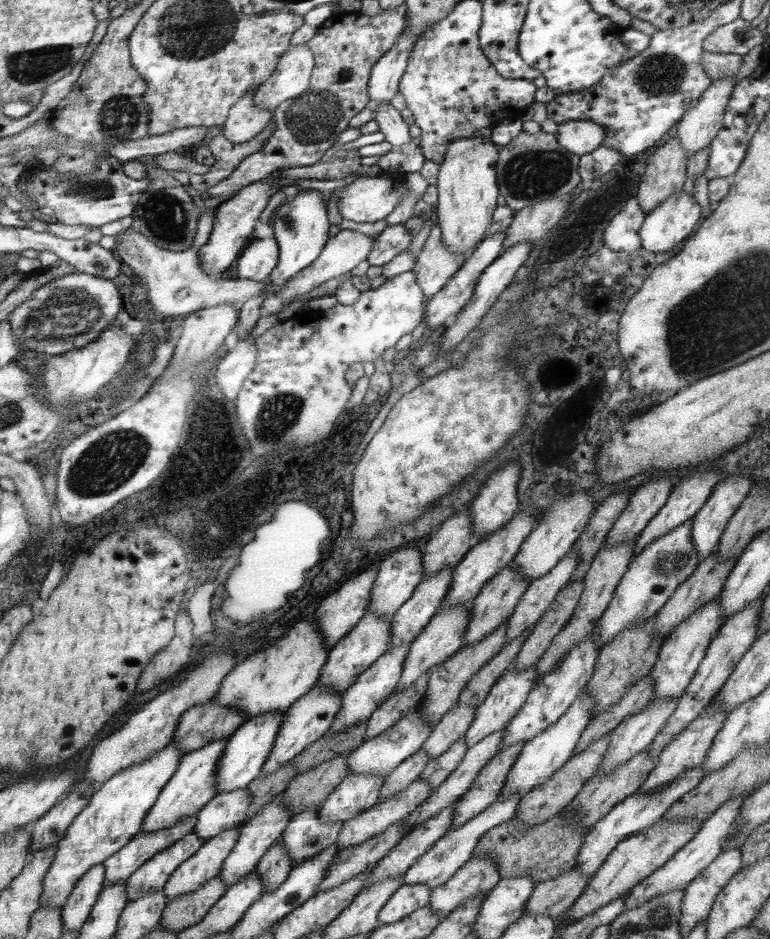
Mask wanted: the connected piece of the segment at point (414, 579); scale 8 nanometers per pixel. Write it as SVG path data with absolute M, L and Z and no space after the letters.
M416 543L408 548L402 548L378 564L379 571L372 588L372 602L369 604L369 612L376 612L381 616L393 616L412 598L413 592L424 578L422 545Z

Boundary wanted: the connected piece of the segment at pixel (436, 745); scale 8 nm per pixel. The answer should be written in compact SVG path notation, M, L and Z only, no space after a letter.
M458 703L442 716L441 723L433 726L430 736L422 743L421 750L430 759L444 754L458 739L463 738L476 716L476 707Z

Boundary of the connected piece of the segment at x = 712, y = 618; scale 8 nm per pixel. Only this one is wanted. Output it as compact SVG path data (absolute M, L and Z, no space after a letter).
M719 597L709 600L704 606L701 606L690 619L676 626L676 630L666 636L663 645L660 648L658 662L654 664L650 672L650 679L654 681L654 698L658 699L680 699L688 684L691 684L692 678L696 675L706 650L710 642L717 636L722 626L721 608L719 607Z

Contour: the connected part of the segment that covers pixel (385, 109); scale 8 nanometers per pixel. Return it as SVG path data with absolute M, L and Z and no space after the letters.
M393 101L383 102L374 110L378 130L384 134L386 142L392 147L411 143L412 137L408 132L408 124L402 119L400 110L393 107Z

